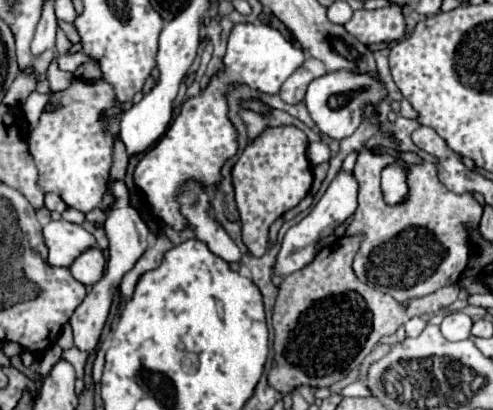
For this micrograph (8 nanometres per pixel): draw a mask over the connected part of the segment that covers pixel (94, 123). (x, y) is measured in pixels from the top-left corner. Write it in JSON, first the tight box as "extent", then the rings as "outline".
{"extent":[28,80,120,214],"outline":[[[74,80],[70,88],[58,92],[58,94],[52,94],[50,100],[62,104],[62,108],[56,112],[42,112],[38,126],[28,134],[28,148],[36,162],[38,176],[40,176],[38,186],[42,192],[58,194],[68,208],[74,208],[74,210],[86,214],[100,206],[102,196],[108,188],[108,172],[112,166],[112,144],[114,144],[112,136],[118,134],[120,116],[106,118],[106,116],[102,116],[102,112],[112,106],[118,106],[118,102],[114,100],[112,86],[106,82],[96,82],[96,80],[92,84],[88,84],[84,80]]]}

